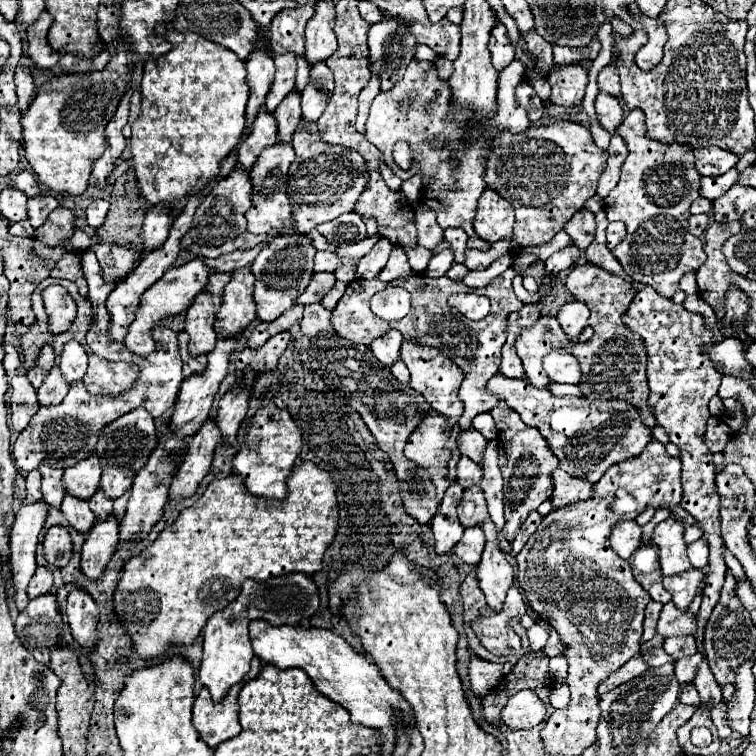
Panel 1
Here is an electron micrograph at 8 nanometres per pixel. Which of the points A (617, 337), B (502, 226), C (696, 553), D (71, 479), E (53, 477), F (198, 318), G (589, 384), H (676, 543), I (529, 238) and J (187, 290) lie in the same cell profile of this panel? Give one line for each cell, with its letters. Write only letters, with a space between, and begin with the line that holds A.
A G
B
C
D
E
F
H
I
J

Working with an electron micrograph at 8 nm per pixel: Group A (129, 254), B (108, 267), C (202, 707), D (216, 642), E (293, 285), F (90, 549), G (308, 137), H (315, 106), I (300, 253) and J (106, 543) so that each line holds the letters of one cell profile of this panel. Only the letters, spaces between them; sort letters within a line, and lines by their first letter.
A B
C
D
E I
F J
G
H

